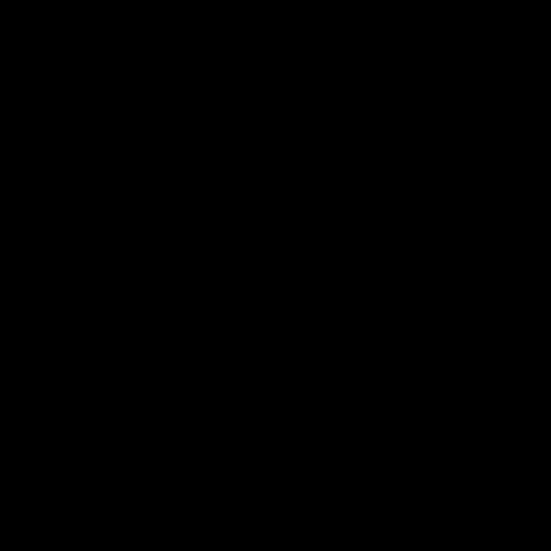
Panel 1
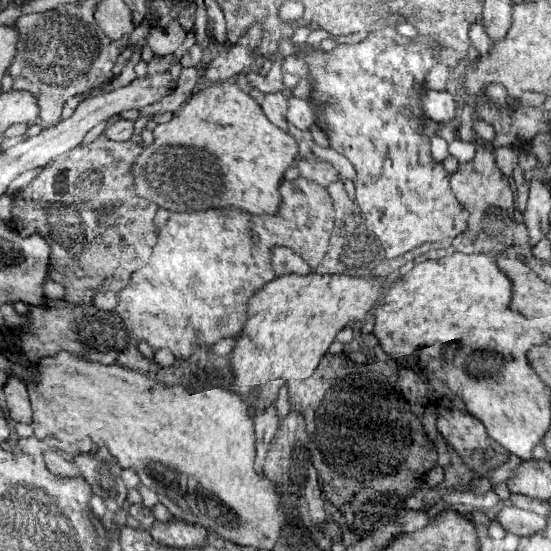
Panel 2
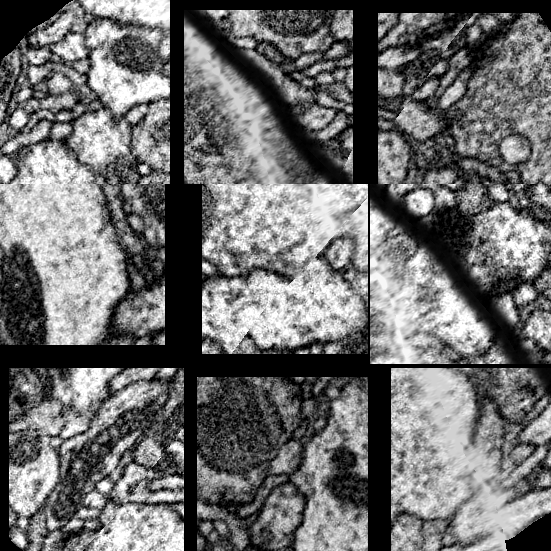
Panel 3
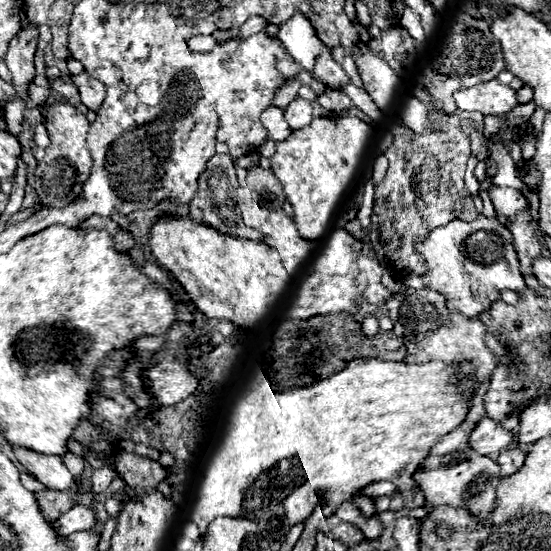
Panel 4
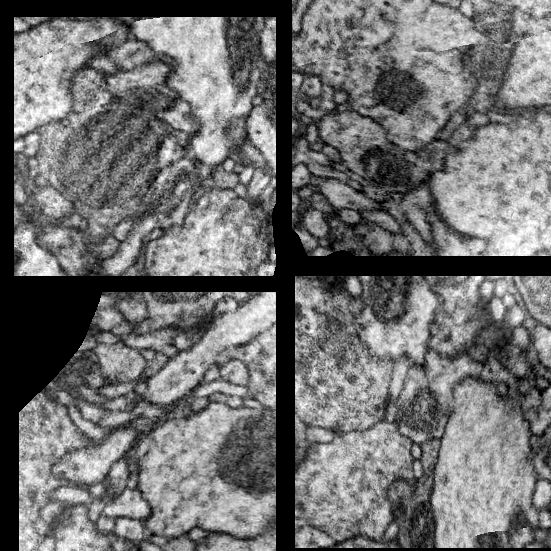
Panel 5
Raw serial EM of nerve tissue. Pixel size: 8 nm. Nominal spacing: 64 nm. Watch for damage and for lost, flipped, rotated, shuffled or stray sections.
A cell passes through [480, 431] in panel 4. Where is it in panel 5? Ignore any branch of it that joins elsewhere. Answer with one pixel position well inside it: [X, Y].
[546, 413]

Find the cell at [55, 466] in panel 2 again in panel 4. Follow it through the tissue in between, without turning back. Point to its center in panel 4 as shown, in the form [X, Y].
[511, 460]

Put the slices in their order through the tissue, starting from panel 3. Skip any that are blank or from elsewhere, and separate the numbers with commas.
3, 2, 5, 4

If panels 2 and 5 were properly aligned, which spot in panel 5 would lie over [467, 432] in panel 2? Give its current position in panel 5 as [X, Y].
[74, 255]

